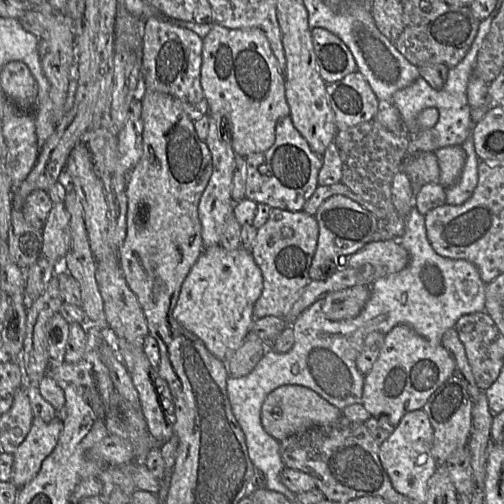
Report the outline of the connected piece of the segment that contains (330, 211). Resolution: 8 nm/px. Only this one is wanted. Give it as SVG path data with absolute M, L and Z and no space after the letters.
M342 195L326 199L314 215L318 228L317 247L309 268L309 279L321 281L326 279L343 258L360 250L367 243L379 237L379 220L358 203Z

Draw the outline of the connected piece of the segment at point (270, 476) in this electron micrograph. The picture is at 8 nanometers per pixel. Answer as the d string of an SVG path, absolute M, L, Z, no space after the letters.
M415 206L405 219L404 234L398 241L409 254L408 265L373 282L369 300L356 317L329 320L322 311L324 299L319 298L290 324L295 337L291 350L279 353L268 348L249 374L227 378L231 409L245 436L252 464L265 474L265 488L283 494L292 503L298 501L296 495L280 480L285 467L280 442L269 435L261 423L261 407L271 391L282 385L296 384L312 389L340 410L362 403L365 375L358 370L356 359L369 333L377 331L386 335L396 325L407 324L424 338L440 342L443 333L455 327L460 317L485 311L487 284L482 281L479 270L467 260L438 255L427 239L425 216Z

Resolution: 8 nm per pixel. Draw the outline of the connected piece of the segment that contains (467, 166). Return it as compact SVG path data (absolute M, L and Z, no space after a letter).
M468 136L461 145L466 159L461 176L456 184L445 189L446 204L461 205L473 194L478 183L479 159L474 150L473 137Z

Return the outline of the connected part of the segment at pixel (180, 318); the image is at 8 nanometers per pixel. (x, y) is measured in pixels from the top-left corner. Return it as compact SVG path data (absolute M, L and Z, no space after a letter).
M220 244L205 248L182 284L173 316L186 330L200 338L217 358L226 360L249 334L254 320L253 307L263 289L263 277L251 251L243 247L225 250Z

